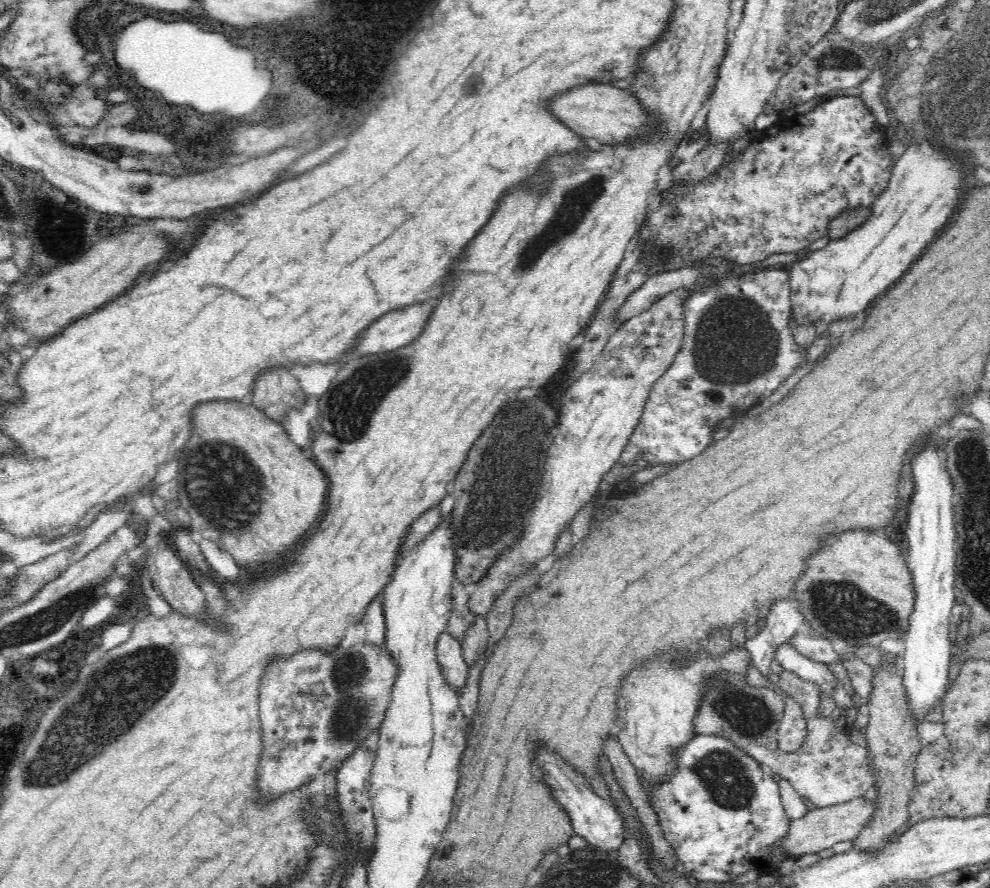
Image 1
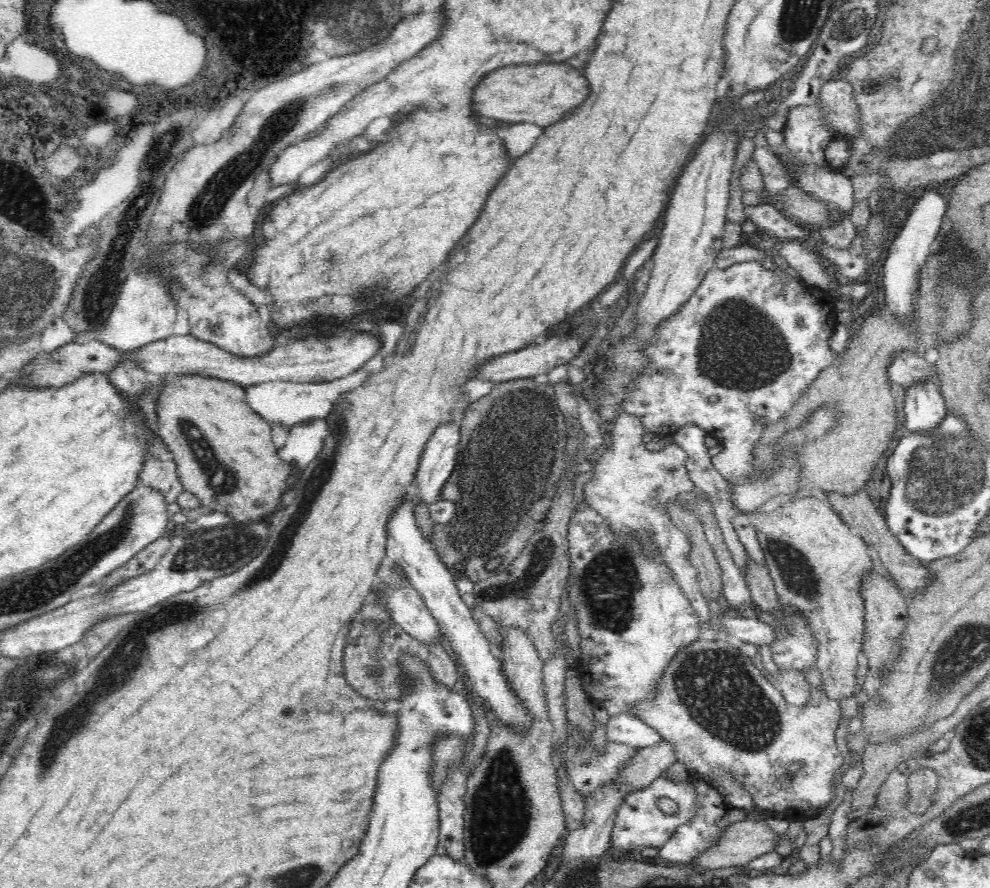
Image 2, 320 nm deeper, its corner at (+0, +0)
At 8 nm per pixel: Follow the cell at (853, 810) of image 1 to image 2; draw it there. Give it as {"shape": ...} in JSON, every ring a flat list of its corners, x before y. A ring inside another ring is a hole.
{"shape":[[746,820,730,823,729,827,721,832,719,843,702,851,691,862,692,865,705,869,730,868,730,866,745,867,757,856,774,851,774,847,780,838,786,838,786,833,782,835,774,833,765,820]]}

